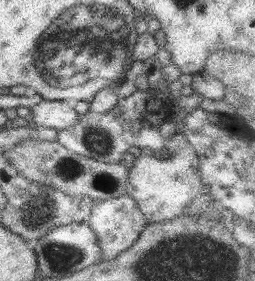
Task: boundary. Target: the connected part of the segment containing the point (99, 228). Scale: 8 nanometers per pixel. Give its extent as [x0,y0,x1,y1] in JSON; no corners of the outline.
[86,195,148,262]

